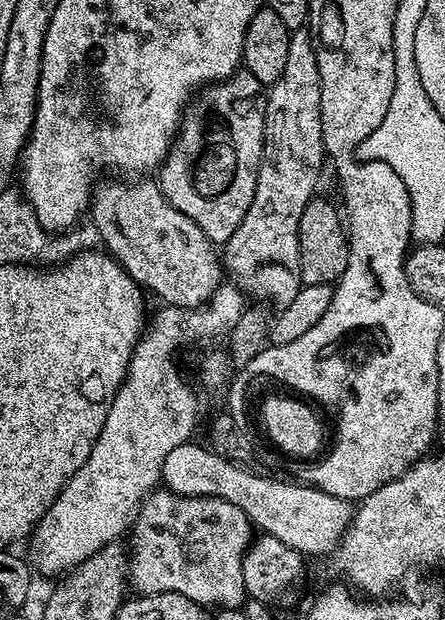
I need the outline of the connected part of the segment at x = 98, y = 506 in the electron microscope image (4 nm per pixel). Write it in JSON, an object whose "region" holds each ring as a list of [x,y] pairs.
{"region":[[[223,284],[205,305],[198,306],[195,310],[162,305],[161,311],[154,318],[152,315],[151,325],[142,333],[137,347],[133,349],[129,371],[125,374],[115,400],[109,406],[107,420],[91,448],[91,456],[87,456],[83,468],[79,468],[79,472],[71,476],[71,480],[51,504],[51,508],[47,508],[47,512],[31,530],[28,557],[38,575],[64,575],[83,560],[95,556],[95,552],[99,552],[104,546],[116,543],[116,538],[134,525],[135,515],[142,502],[158,489],[162,481],[164,460],[176,447],[194,437],[193,429],[197,426],[197,398],[173,363],[177,358],[177,349],[188,342],[209,338],[212,334],[227,336],[235,328],[235,324],[239,324],[246,308],[247,298],[240,287]]]}

